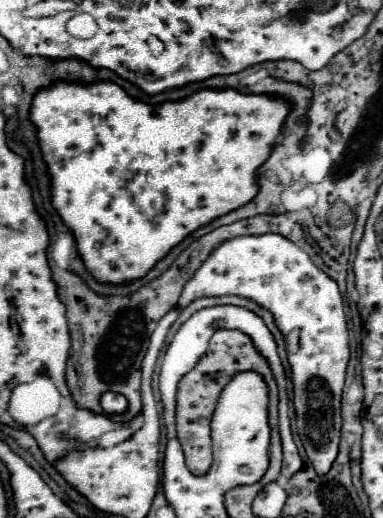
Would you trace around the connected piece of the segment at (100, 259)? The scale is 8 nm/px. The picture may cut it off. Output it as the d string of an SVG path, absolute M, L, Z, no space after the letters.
M99 81L99 83L55 83L55 87L47 87L47 91L39 91L31 103L29 119L37 129L37 141L41 147L43 161L47 163L51 175L51 205L63 219L63 223L73 231L77 253L91 273L91 277L99 283L123 285L145 277L175 245L179 245L185 237L189 237L199 227L211 223L219 215L227 215L227 211L235 211L235 207L243 207L255 197L255 167L271 155L271 147L275 147L275 139L279 139L281 123L287 119L287 111L291 111L291 103L283 103L283 99L267 99L267 95L251 95L241 93L237 89L201 89L189 97L179 101L165 101L159 105L149 105L137 99L131 99L117 83Z

